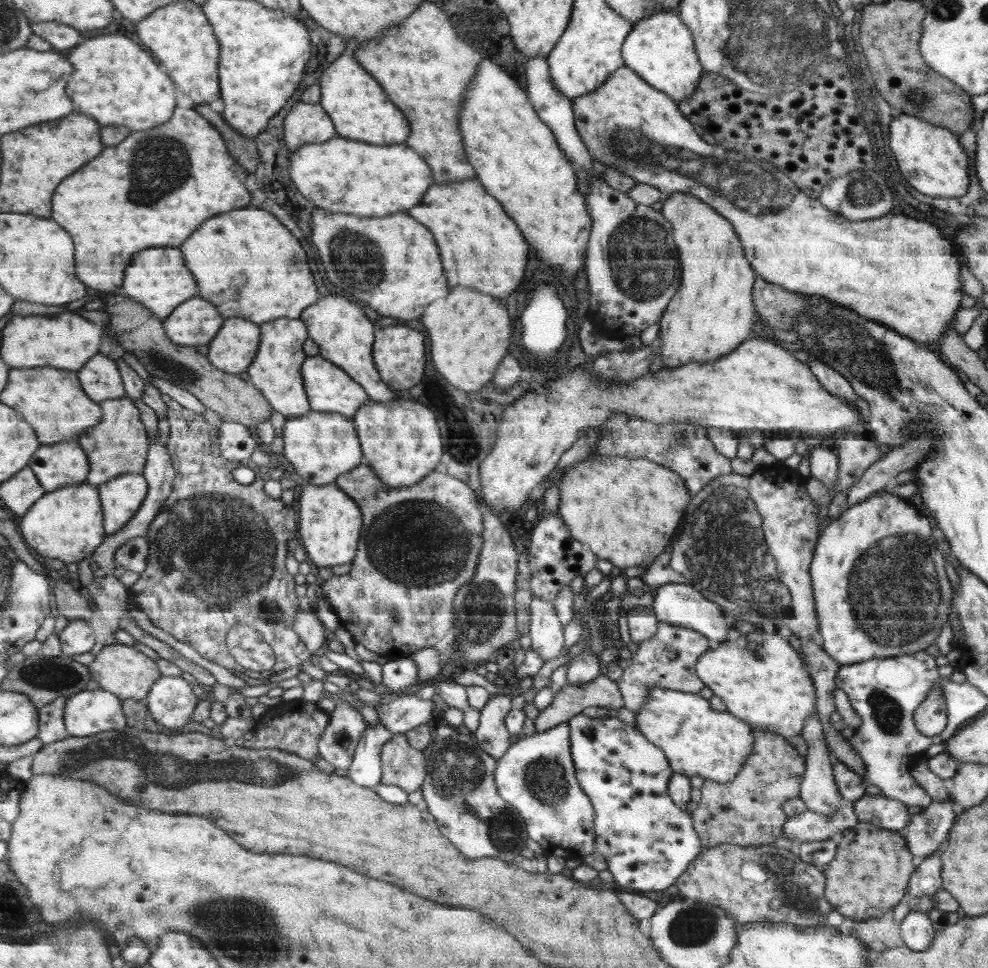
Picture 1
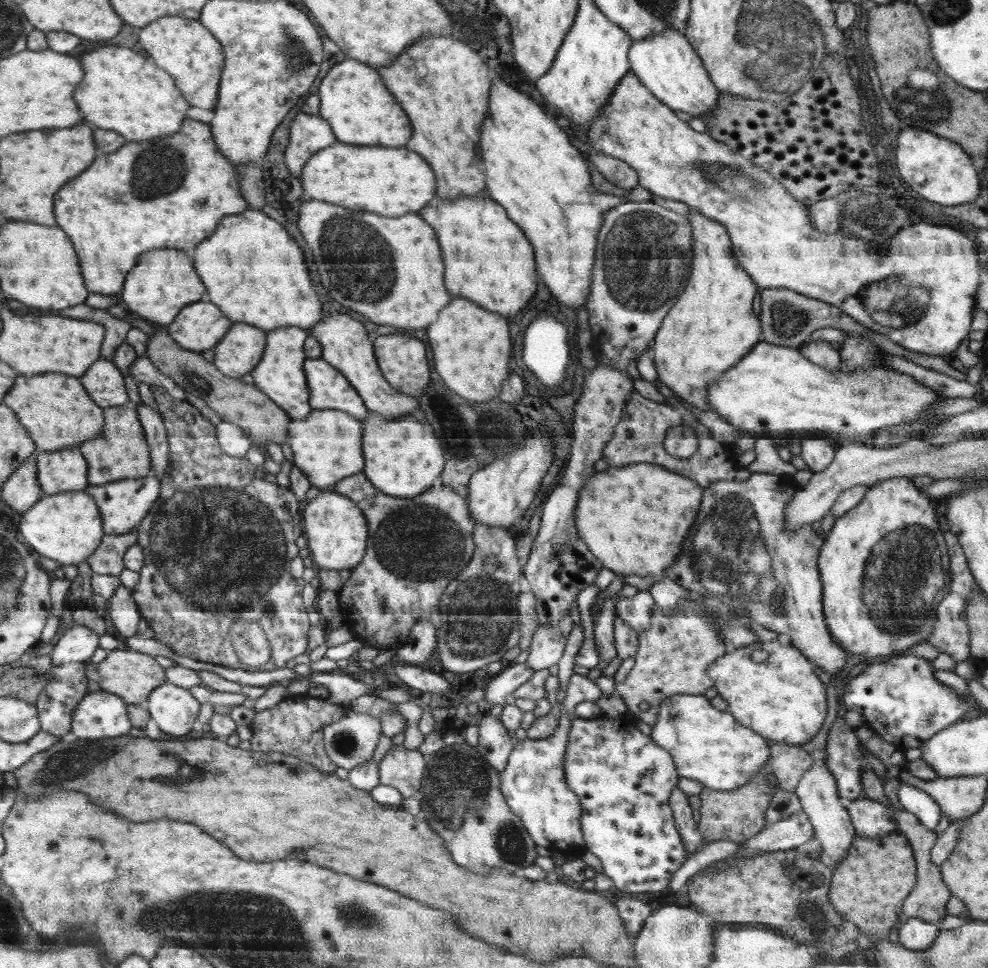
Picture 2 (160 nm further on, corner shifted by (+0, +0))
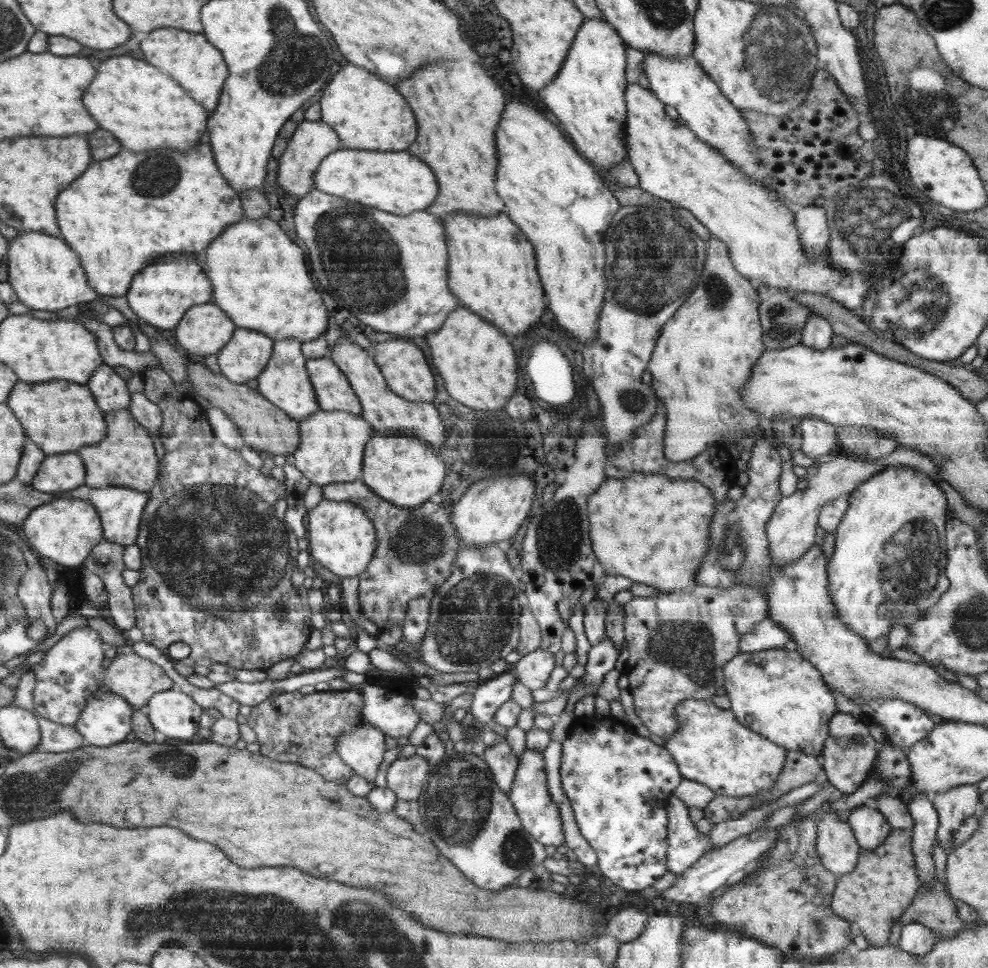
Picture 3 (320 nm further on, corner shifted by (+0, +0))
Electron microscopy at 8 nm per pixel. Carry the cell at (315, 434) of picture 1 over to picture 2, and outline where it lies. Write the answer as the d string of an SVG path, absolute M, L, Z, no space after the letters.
M335 409L314 410L308 418L294 419L290 424L287 441L294 455L294 466L301 470L312 485L323 490L366 468L363 421L347 412Z

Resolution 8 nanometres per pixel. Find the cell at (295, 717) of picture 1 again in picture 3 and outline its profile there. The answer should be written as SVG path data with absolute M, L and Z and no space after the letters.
M357 690L280 693L253 706L246 723L256 732L260 755L277 762L311 767L324 779L337 782L344 776L350 780L354 777L354 770L340 759L336 742L344 732L352 732L368 723L363 718L364 700L364 694Z

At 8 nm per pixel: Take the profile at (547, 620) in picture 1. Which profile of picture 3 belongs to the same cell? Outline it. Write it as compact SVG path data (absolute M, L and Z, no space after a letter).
M536 649L512 664L511 670L528 690L540 690L547 686L551 673L558 663L551 651Z

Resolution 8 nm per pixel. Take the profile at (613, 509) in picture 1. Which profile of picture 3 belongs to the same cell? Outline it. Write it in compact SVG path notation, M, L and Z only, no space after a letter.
M629 472L622 479L608 477L587 501L587 509L592 514L590 535L595 555L607 567L608 575L622 575L633 582L644 583L666 593L690 588L697 584L695 576L698 566L708 552L708 524L714 516L717 504L714 492L694 480L677 480L653 472Z

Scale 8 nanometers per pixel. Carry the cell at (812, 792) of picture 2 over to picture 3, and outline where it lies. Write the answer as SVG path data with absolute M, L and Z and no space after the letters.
M819 812L819 818L816 847L823 865L838 876L852 872L861 849L854 831L834 813Z

